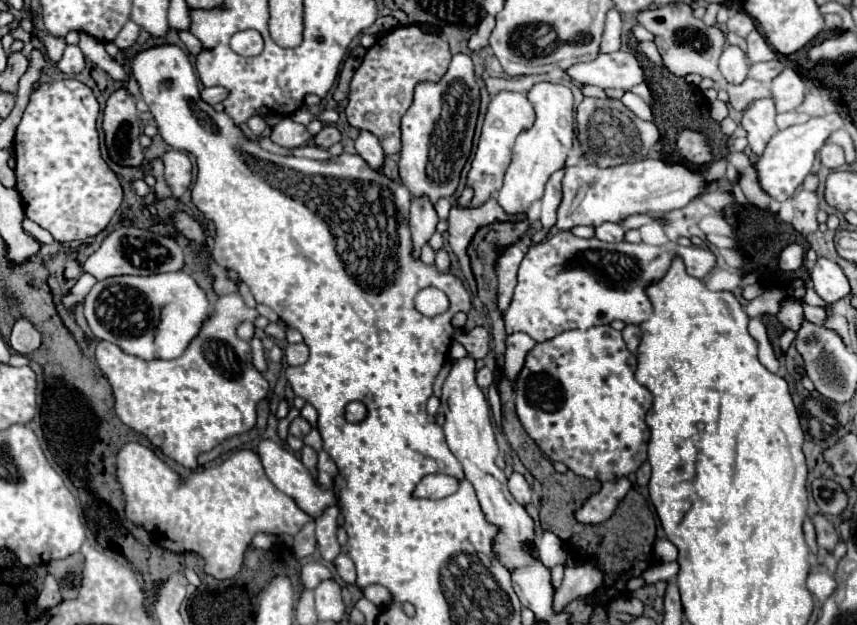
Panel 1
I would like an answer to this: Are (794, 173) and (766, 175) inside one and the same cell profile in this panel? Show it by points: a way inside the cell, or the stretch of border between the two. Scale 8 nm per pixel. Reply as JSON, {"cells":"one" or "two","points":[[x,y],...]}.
{"cells":"one","points":[[781,172]]}

